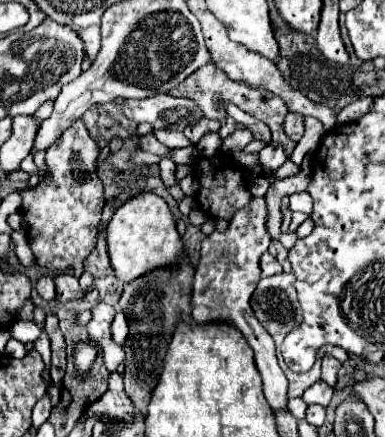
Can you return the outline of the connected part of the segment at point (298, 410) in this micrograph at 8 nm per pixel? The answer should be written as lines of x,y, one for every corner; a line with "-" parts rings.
294,397
288,401
288,411
296,417
296,419
302,419
304,417
304,411
306,411
306,403
302,401
302,397

